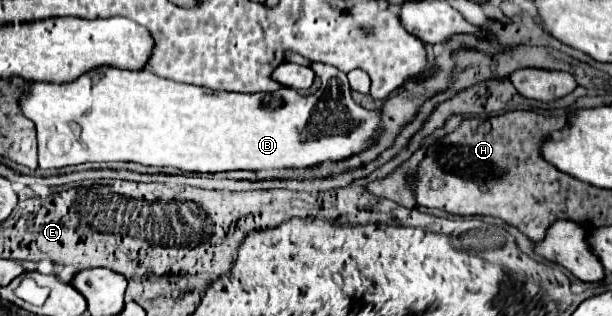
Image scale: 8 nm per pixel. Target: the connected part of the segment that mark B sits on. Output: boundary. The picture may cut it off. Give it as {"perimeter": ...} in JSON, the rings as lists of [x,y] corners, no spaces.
{"perimeter":[[[98,68],[96,74],[88,72],[86,76],[80,76],[78,80],[72,80],[70,84],[46,84],[46,82],[26,82],[24,94],[18,100],[22,114],[36,124],[38,130],[38,166],[48,170],[48,168],[64,168],[64,166],[74,166],[82,162],[140,162],[144,166],[174,166],[182,172],[224,172],[224,170],[238,170],[238,168],[248,168],[248,170],[262,170],[262,168],[306,168],[306,166],[316,166],[324,160],[342,160],[352,156],[354,152],[366,150],[370,146],[370,140],[374,136],[374,130],[378,126],[380,114],[376,110],[366,110],[358,106],[352,96],[350,96],[350,86],[348,78],[344,72],[328,72],[328,82],[322,82],[318,92],[312,96],[300,96],[296,90],[280,90],[280,104],[278,104],[278,94],[276,92],[266,92],[266,94],[240,94],[240,92],[220,92],[220,90],[210,90],[194,84],[182,84],[174,80],[160,78],[152,74],[150,70],[142,72],[130,72],[122,68]]]}

